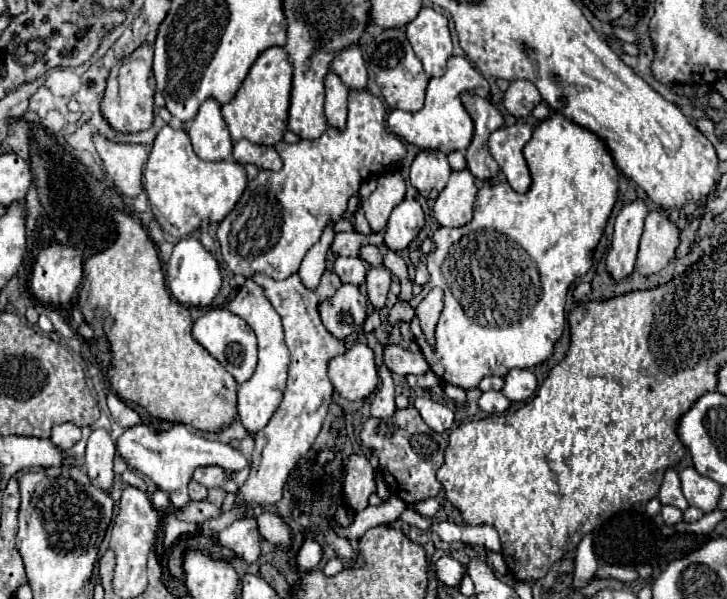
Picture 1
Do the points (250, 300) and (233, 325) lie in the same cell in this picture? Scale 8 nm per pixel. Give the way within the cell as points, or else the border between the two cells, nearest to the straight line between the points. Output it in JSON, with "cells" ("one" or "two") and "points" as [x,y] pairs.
{"cells":"two","points":[[224,305],[230,312],[243,318],[248,323],[248,326],[252,328],[257,338],[256,371],[247,382],[237,385]]}

